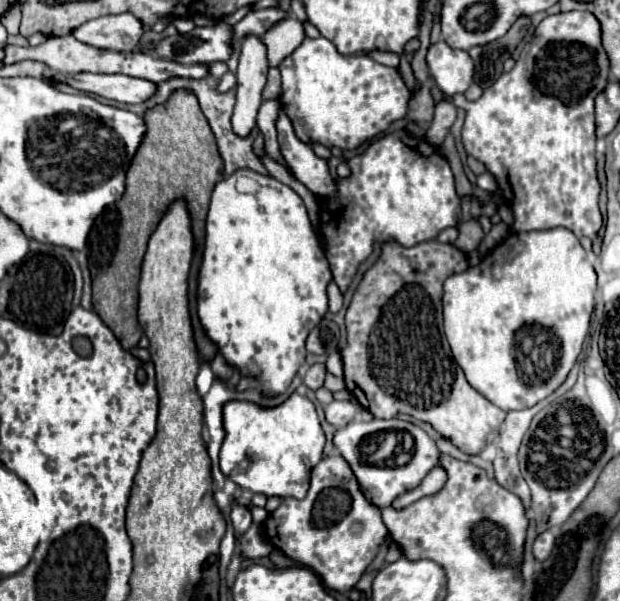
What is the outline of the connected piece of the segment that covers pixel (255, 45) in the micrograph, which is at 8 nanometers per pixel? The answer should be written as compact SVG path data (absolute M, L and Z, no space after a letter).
M254 34L242 40L240 64L238 64L238 86L236 86L236 108L232 116L232 126L238 136L248 136L256 126L256 114L262 104L262 90L266 84L266 46Z

